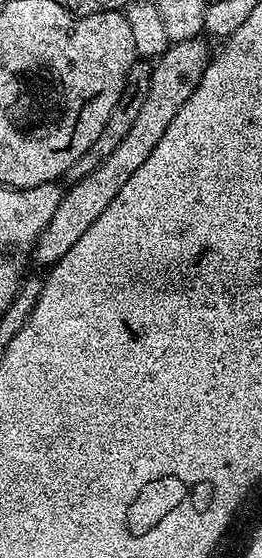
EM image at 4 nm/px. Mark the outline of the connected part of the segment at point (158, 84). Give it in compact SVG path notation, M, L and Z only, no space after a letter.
M192 38L191 40L172 43L161 57L152 63L150 72L150 88L147 90L146 99L139 116L128 129L122 143L115 148L111 156L107 157L90 175L84 176L78 182L72 183L62 193L59 208L55 208L55 216L39 236L37 245L33 247L31 255L34 263L38 262L42 268L53 266L63 256L67 256L67 248L99 220L99 215L107 209L107 204L115 200L119 188L131 180L131 176L151 156L155 144L159 144L163 132L167 132L171 120L175 120L179 108L187 104L187 96L199 88L199 80L203 80L203 72L209 66L211 50L208 50L204 39Z

